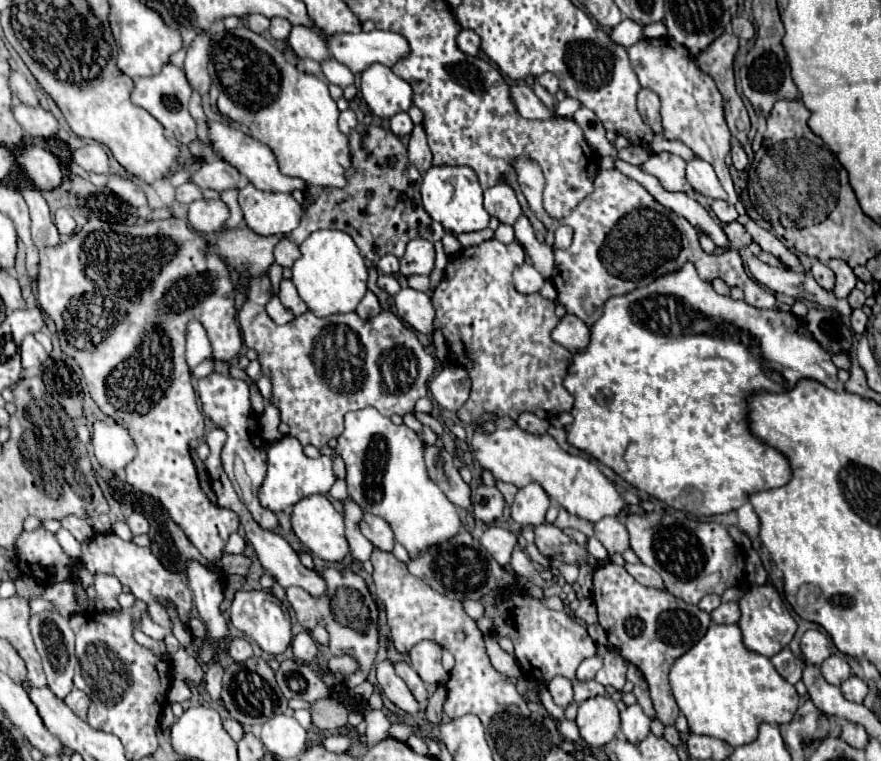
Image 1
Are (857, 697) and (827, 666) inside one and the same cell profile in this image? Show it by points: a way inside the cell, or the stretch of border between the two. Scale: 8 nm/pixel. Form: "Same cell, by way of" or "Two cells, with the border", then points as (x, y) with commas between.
Two cells, with the border (840, 687), (842, 686), (842, 683), (844, 683), (846, 679), (849, 679), (855, 672)

